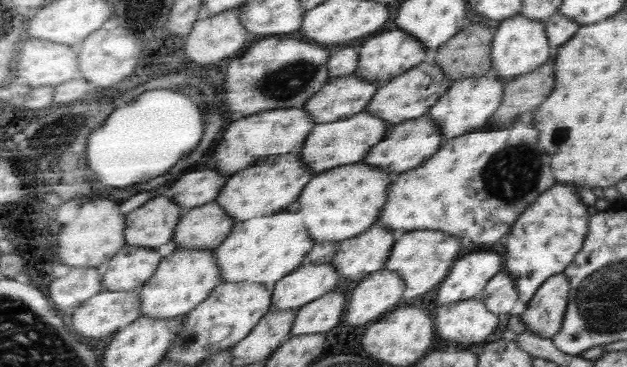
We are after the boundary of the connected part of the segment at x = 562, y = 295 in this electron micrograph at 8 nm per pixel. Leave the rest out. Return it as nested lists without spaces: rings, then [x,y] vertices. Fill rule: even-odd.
[[[563,272],[549,278],[521,315],[527,329],[545,339],[554,341],[564,326],[568,313],[572,283]]]

